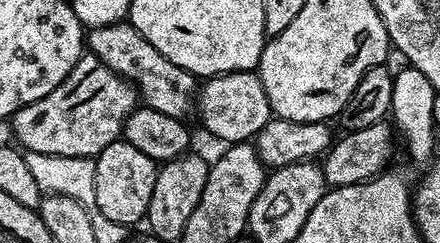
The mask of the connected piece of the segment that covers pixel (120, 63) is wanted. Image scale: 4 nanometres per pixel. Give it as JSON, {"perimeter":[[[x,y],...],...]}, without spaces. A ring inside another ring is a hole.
{"perimeter":[[[129,21],[92,27],[86,32],[85,47],[92,55],[96,55],[113,73],[128,79],[134,85],[138,96],[148,107],[157,109],[157,113],[165,113],[165,117],[186,120],[191,111],[191,102],[197,99],[197,79],[185,69],[173,65],[165,53],[153,49],[145,37]]]}

